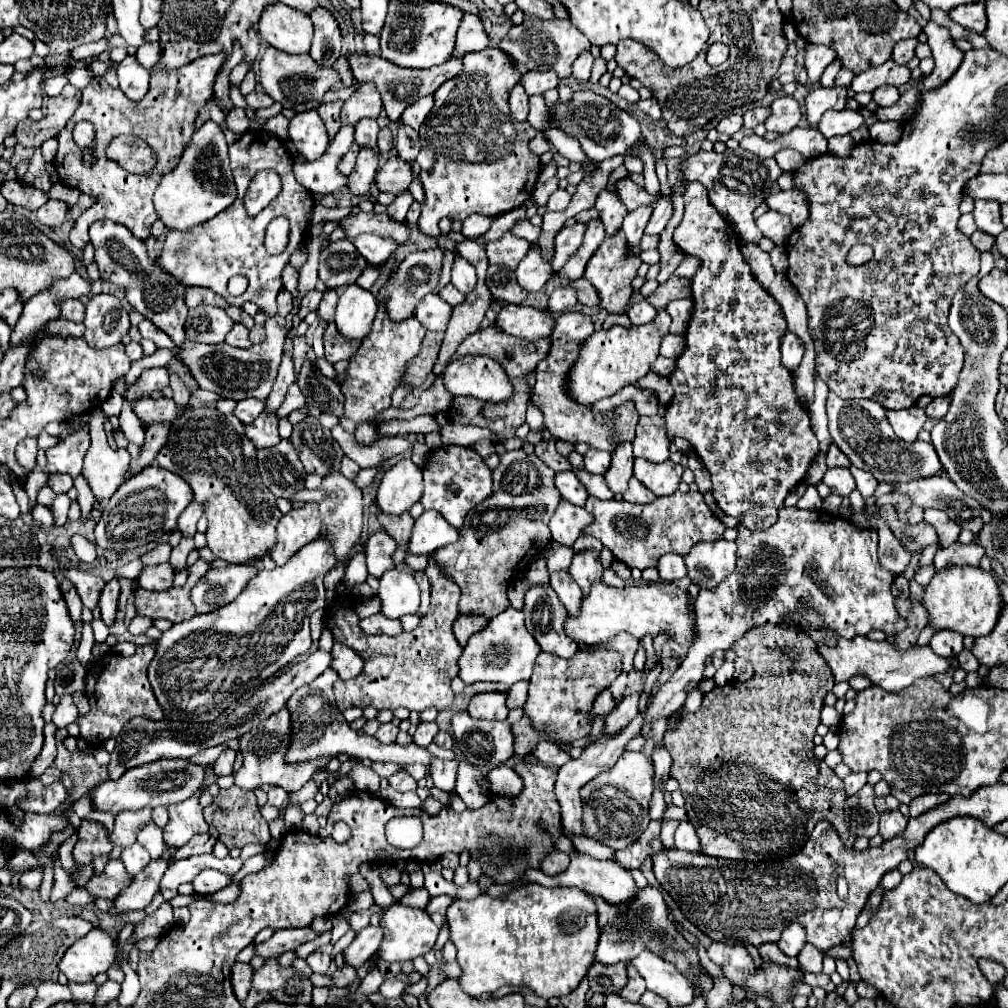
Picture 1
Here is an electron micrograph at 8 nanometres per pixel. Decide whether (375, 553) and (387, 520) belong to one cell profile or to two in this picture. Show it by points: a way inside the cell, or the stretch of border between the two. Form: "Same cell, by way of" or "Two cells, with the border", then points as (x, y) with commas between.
Two cells, with the border (384, 530), (386, 530), (397, 543), (397, 551), (394, 553), (393, 556), (395, 568)

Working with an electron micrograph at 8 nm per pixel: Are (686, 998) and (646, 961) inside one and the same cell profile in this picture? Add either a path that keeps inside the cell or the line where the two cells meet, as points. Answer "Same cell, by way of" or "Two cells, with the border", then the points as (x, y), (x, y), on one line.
Same cell, by way of (665, 981)

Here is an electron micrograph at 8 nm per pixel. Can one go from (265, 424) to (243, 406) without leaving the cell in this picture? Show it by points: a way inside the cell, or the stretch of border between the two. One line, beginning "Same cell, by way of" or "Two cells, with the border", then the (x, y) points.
Two cells, with the border (245, 424), (252, 424), (265, 410)

